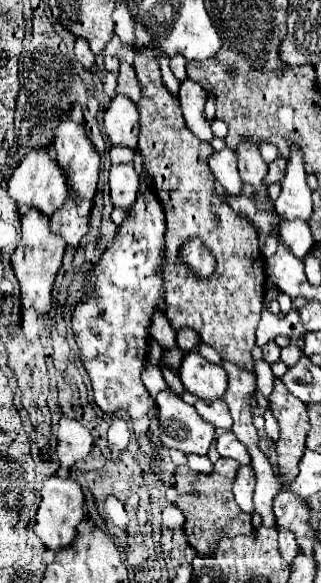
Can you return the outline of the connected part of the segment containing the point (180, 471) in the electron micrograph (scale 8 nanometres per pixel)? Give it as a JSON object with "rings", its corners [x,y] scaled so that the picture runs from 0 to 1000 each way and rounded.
{"rings":[[[679,786],[667,796],[667,806],[654,813],[623,813],[592,806],[586,799],[555,799],[542,806],[542,823],[561,823],[555,830],[555,854],[548,868],[567,875],[579,895],[573,895],[573,916],[586,933],[623,950],[642,954],[667,947],[685,923],[729,923],[741,916],[791,913],[779,899],[779,882],[754,878],[723,851],[723,827],[735,816],[735,789],[723,786]]]}

